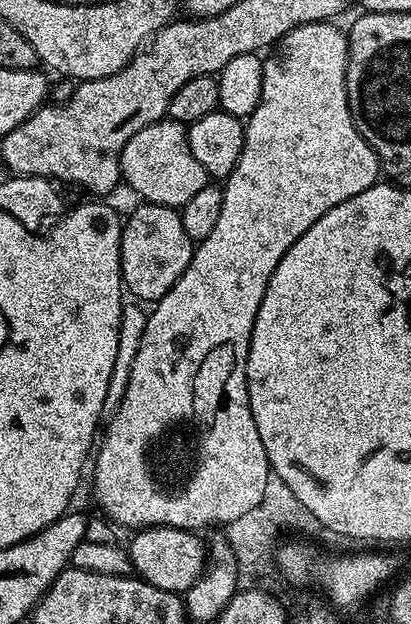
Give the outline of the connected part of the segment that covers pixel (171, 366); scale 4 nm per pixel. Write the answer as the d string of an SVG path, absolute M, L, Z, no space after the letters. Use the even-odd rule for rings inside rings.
M322 22L320 24L304 24L295 30L291 30L284 38L278 40L275 47L264 57L265 65L263 66L263 94L259 106L255 106L253 113L244 121L245 141L243 142L243 154L239 158L239 162L235 166L235 170L231 170L231 174L223 184L223 211L219 213L219 222L215 226L215 230L211 230L211 235L206 240L200 241L194 247L193 257L187 266L187 270L175 282L175 286L171 286L171 290L167 290L167 294L161 297L152 305L151 311L145 318L145 329L143 330L143 338L139 342L139 350L135 354L135 362L131 362L131 378L127 378L127 390L121 399L121 405L117 411L108 417L107 423L103 428L103 439L99 444L99 451L96 453L95 459L91 464L91 472L93 468L93 496L97 499L97 504L114 520L117 524L122 524L128 530L140 530L143 528L183 528L186 530L201 530L197 528L209 528L212 524L220 524L220 526L229 525L237 518L243 517L249 510L253 510L259 506L259 502L263 499L263 492L267 488L267 480L270 476L271 469L269 467L269 459L267 458L267 450L263 450L263 438L259 438L259 430L255 430L255 418L251 414L251 406L249 405L249 391L247 390L247 382L245 381L245 371L247 370L247 354L249 353L249 339L253 333L255 326L255 318L259 314L259 306L263 302L263 294L267 294L267 282L271 282L271 274L275 274L275 266L279 266L279 262L283 258L283 254L287 254L287 250L291 250L291 246L295 246L295 242L303 234L307 234L307 230L311 230L311 226L315 226L315 222L319 222L319 218L323 218L323 214L327 214L327 210L331 210L335 206L339 206L339 202L347 202L347 198L355 198L355 194L363 194L363 190L372 188L378 183L379 177L383 172L383 165L377 159L375 150L371 150L371 146L363 138L363 134L359 134L359 130L355 126L355 122L351 118L351 110L349 109L349 99L347 98L347 58L349 57L349 38L344 31L341 32L336 28L336 23Z

